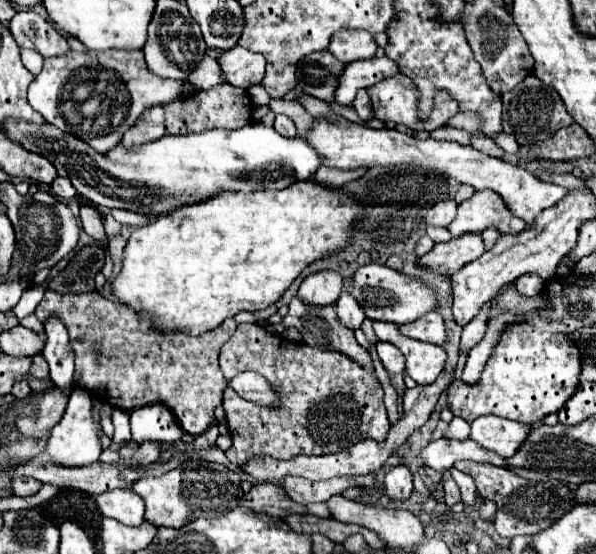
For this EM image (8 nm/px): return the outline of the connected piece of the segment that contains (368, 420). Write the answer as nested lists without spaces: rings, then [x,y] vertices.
[[[242,323],[222,345],[220,369],[230,381],[242,371],[254,371],[268,379],[278,393],[280,405],[264,407],[242,399],[232,387],[224,391],[226,423],[232,447],[226,451],[230,463],[242,467],[254,457],[290,459],[294,455],[338,453],[354,441],[372,437],[382,441],[390,429],[384,407],[384,391],[374,373],[338,351],[324,351],[304,343],[288,341],[268,333],[262,325]]]

